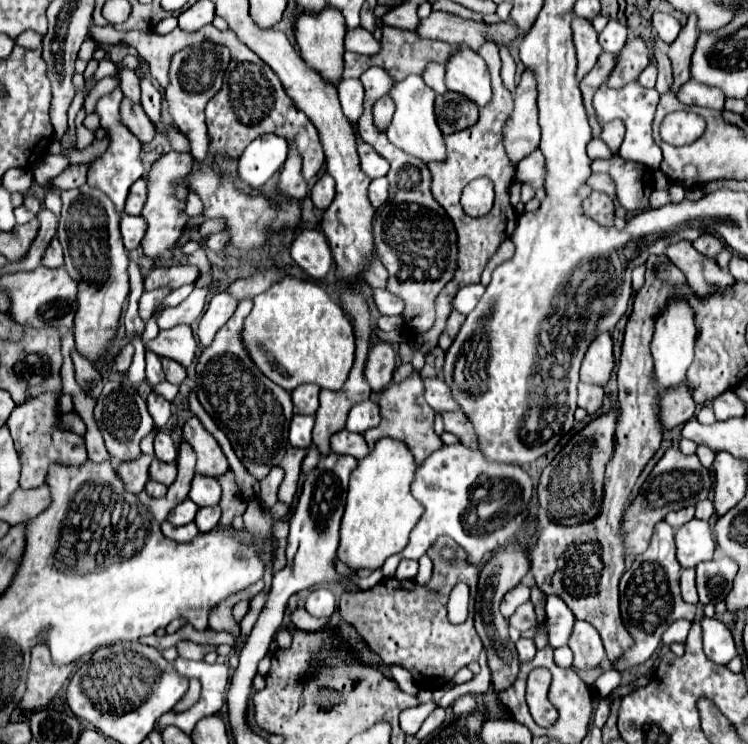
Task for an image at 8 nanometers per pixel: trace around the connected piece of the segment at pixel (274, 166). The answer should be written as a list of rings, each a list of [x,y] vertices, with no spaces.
[[[263,135],[255,139],[239,157],[237,175],[243,183],[259,189],[267,179],[283,167],[287,159],[287,141],[279,135]]]

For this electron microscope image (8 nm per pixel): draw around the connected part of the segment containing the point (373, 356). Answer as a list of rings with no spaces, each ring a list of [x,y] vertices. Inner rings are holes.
[[[377,343],[369,351],[363,375],[373,393],[383,391],[391,383],[391,377],[395,371],[395,359],[397,359],[397,353],[387,343]]]

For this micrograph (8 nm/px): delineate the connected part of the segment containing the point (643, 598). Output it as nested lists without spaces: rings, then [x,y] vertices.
[[[659,521],[655,525],[655,531],[651,535],[649,547],[645,553],[637,555],[631,563],[631,567],[623,573],[619,591],[621,591],[621,615],[627,631],[635,639],[635,645],[619,659],[615,661],[615,669],[627,669],[639,663],[645,663],[653,651],[661,643],[661,633],[677,619],[693,621],[695,617],[695,605],[689,605],[681,599],[679,593],[679,577],[681,577],[681,565],[675,559],[675,543],[673,543],[675,531],[669,527],[667,521]]]

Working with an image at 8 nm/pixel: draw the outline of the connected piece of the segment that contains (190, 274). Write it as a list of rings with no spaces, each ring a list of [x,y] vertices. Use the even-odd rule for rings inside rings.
[[[171,265],[171,267],[153,267],[153,271],[145,277],[145,289],[157,289],[157,287],[171,287],[179,289],[181,285],[195,283],[199,275],[199,269],[195,265]]]

